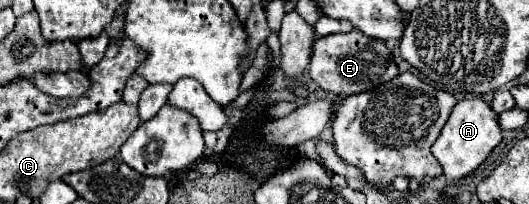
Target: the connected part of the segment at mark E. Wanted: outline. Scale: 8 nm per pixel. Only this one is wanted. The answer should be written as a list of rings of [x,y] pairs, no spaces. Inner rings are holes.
[[[351,30],[347,34],[329,34],[313,42],[309,74],[319,88],[339,96],[351,96],[367,92],[383,82],[389,82],[399,72],[385,42],[371,40],[369,36],[363,36],[359,30]]]

